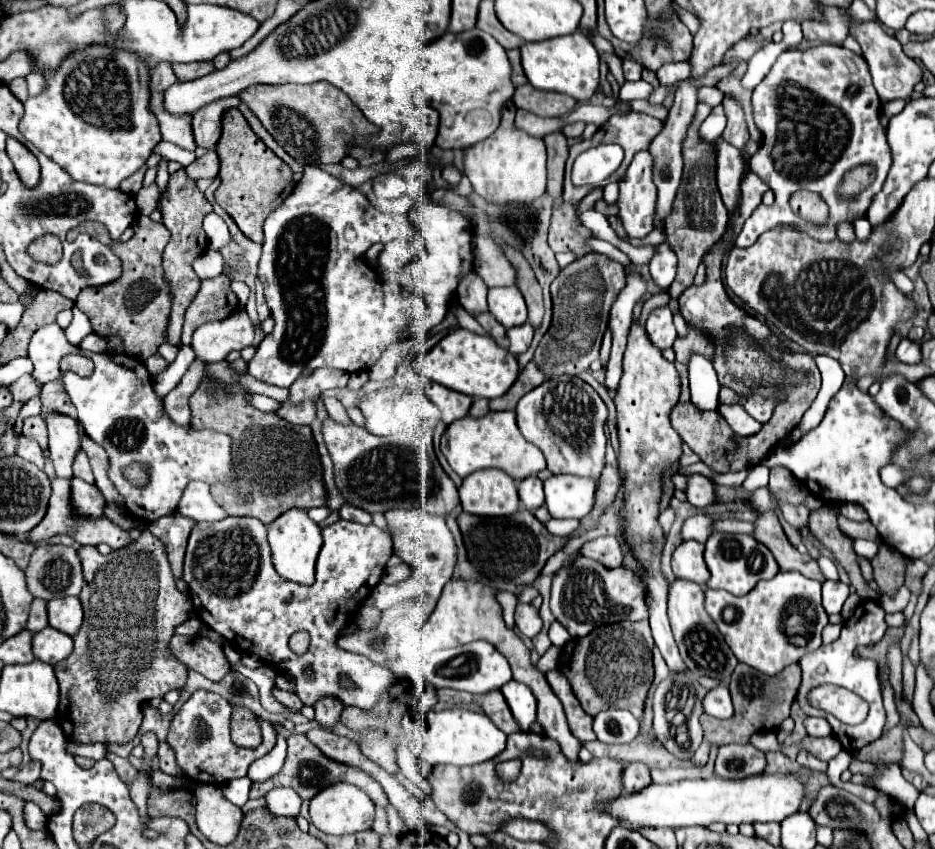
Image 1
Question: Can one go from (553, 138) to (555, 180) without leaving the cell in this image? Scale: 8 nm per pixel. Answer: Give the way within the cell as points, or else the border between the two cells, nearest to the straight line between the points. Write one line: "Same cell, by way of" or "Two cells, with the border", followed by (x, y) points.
Same cell, by way of (553, 164)

